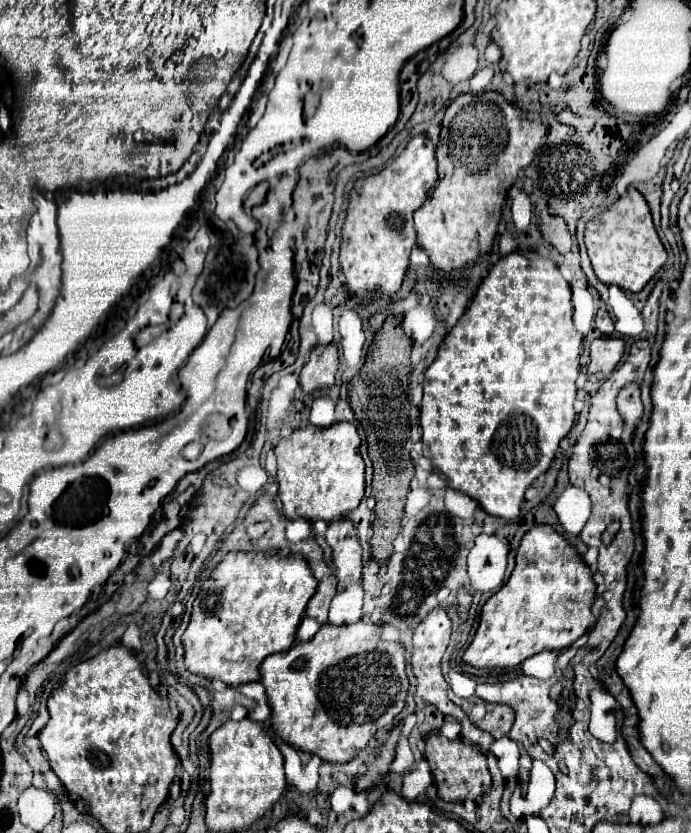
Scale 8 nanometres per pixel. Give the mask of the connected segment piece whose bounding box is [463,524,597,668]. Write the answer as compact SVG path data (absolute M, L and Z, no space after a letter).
M549 524L533 526L521 540L515 558L515 570L507 584L503 584L483 606L477 634L463 654L463 662L473 668L509 668L521 664L525 658L543 650L563 650L581 638L589 626L595 624L591 606L595 602L593 572L581 560L577 550L557 534Z

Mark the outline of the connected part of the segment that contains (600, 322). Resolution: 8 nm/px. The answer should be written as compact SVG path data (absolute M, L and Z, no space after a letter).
M599 308L597 316L595 316L595 324L597 324L597 328L599 328L605 336L609 336L609 334L613 332L613 320L611 320L607 308Z

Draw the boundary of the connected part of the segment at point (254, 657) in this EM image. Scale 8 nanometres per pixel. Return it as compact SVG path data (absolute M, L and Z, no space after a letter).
M235 550L225 554L211 576L203 582L191 612L191 622L183 634L185 666L203 678L219 678L229 686L241 686L259 680L261 662L295 644L295 634L305 614L307 602L317 590L317 578L313 576L307 560L299 554L279 552L243 552Z

